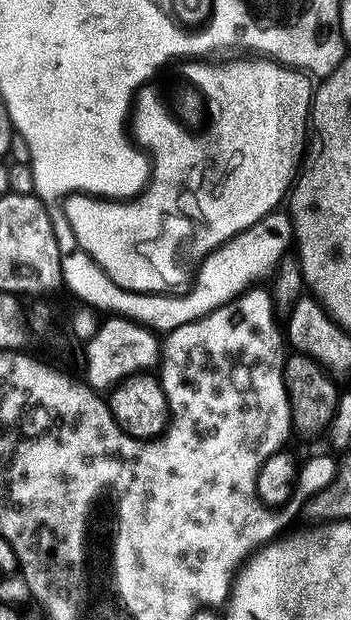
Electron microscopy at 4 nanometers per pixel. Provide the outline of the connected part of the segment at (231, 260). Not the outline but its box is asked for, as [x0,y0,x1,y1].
[50,208,294,332]

